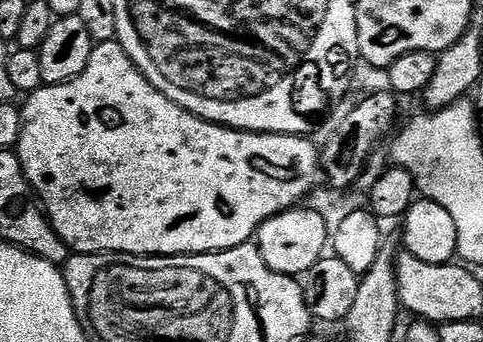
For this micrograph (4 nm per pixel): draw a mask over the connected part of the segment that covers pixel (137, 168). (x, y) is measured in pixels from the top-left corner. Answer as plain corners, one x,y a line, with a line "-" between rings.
118,41
100,42
92,49
89,56
89,64
85,64
85,72
81,72
72,82
59,82
55,86
46,84
40,90
34,90
26,99
27,103
22,103
21,109
23,112
23,127
21,128
21,140
17,147
17,153
25,176
29,180
32,190
35,191
46,215
51,220
51,226
61,236
61,240
74,253
77,254
138,254
140,256
178,256
180,254
214,254
217,250
228,250
229,248
237,248
242,242
250,242
258,235
260,226
270,220
273,216
283,214
287,210
294,210
300,205
299,202
318,182
321,182
321,150
318,145
314,146
307,136
296,136
294,134
252,134
246,130
232,130
229,126
220,126
214,122
206,122
205,119
199,118
195,114
183,110
173,100
168,98
159,91
154,84
148,79
146,74
142,74
139,69
133,64
133,60

